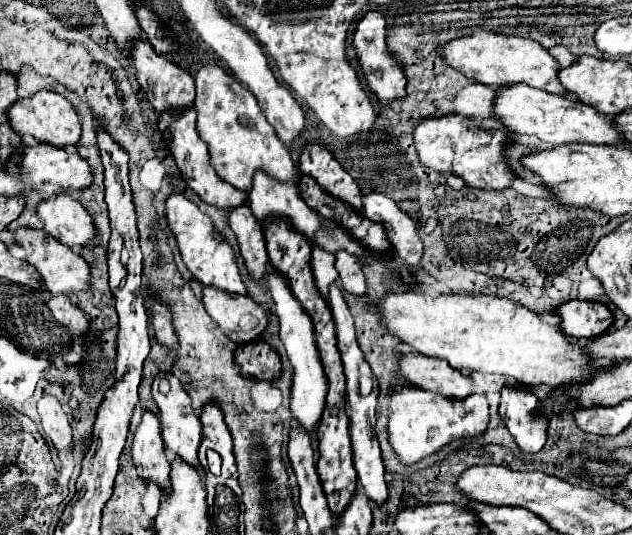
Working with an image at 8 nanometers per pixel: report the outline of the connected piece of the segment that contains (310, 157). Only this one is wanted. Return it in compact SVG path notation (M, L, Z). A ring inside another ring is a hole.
M306 144L300 154L298 168L304 174L312 176L328 194L344 200L354 210L362 212L362 194L358 184L348 172L342 170L342 166L328 148L320 144Z

